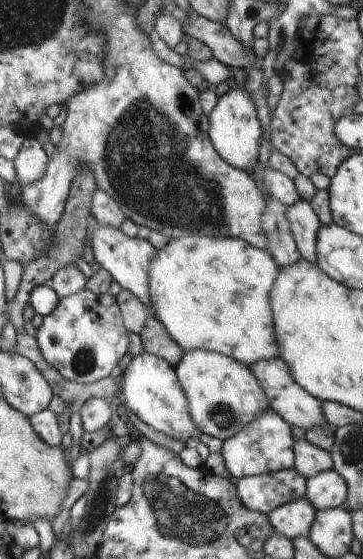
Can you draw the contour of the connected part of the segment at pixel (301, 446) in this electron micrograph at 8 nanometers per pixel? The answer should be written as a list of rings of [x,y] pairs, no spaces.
[[[297,440],[293,445],[294,469],[309,480],[312,476],[317,476],[321,472],[333,469],[330,452],[325,452],[311,442]]]

